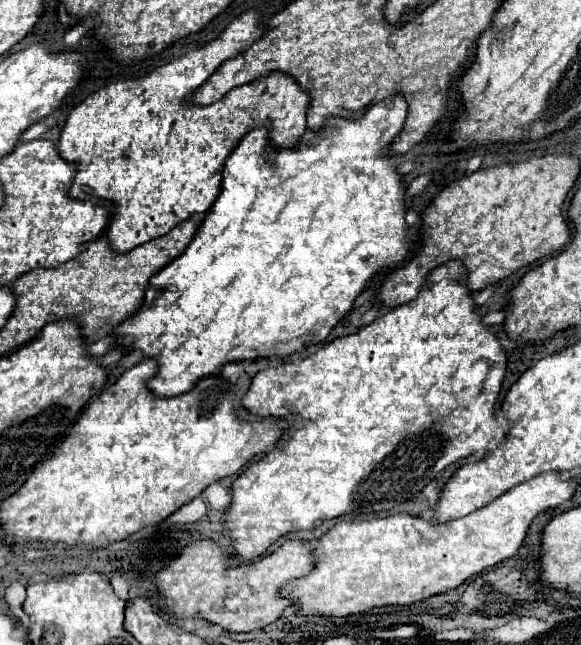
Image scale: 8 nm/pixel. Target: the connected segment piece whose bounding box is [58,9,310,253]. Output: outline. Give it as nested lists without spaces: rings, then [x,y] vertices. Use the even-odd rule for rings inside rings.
[[[248,9],[238,15],[214,41],[202,45],[200,49],[190,49],[182,57],[156,67],[152,73],[136,79],[116,81],[88,95],[80,105],[72,109],[68,121],[62,129],[58,151],[66,161],[78,161],[78,171],[70,197],[90,199],[102,197],[114,201],[116,211],[108,225],[108,239],[118,253],[126,253],[150,239],[168,233],[178,223],[192,215],[206,213],[220,193],[224,161],[238,147],[240,139],[254,127],[266,125],[270,129],[270,139],[278,147],[292,147],[306,131],[306,113],[310,107],[310,95],[302,91],[300,83],[282,71],[272,71],[266,77],[258,77],[252,83],[234,87],[220,101],[212,105],[192,105],[190,95],[202,87],[210,75],[230,57],[238,55],[240,49],[250,47],[266,29],[266,17]]]

